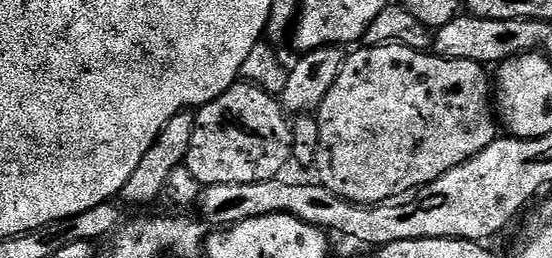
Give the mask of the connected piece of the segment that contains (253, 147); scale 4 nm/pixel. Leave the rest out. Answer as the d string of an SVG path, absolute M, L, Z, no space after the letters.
M237 81L229 91L222 93L222 97L218 97L212 103L207 103L206 106L199 108L199 110L195 112L195 116L194 137L190 137L190 149L188 150L186 166L190 173L192 173L197 181L204 187L213 187L214 185L246 185L247 183L257 183L258 181L270 181L281 174L280 170L282 170L287 163L291 164L293 162L292 123L284 110L283 103L280 102L277 96L271 95L270 92L266 92L252 83Z

